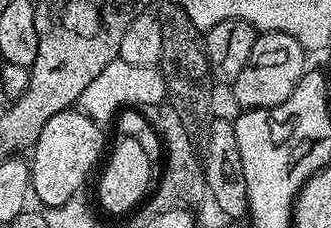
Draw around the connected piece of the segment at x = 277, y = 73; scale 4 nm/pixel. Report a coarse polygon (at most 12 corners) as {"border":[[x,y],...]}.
{"border":[[285,32],[258,35],[231,85],[238,109],[274,108],[305,75]]}

